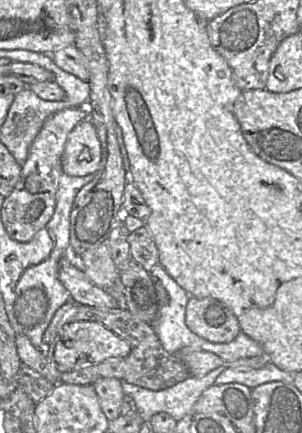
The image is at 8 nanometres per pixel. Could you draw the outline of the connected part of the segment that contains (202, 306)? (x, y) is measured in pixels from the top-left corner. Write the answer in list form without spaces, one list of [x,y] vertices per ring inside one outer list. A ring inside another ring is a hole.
[[[189,297],[186,325],[194,334],[212,343],[231,342],[241,332],[233,311],[212,297]]]

